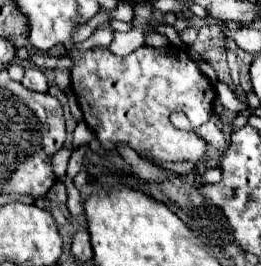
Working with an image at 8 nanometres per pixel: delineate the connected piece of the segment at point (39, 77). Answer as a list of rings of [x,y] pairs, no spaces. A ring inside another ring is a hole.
[[[27,67],[25,77],[23,77],[21,83],[23,83],[27,89],[31,89],[31,91],[47,91],[47,89],[49,89],[45,73],[43,73],[41,69],[37,69],[37,67]]]

